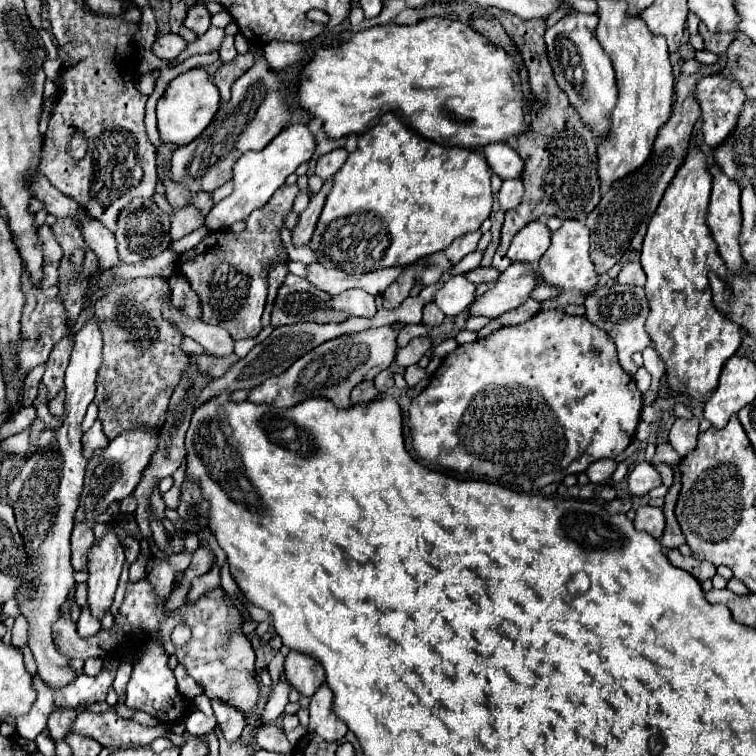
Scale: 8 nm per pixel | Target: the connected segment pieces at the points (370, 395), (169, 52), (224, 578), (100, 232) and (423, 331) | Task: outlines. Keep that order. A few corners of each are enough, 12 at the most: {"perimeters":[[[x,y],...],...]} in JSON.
{"perimeters":[[[363,381],[351,393],[353,405],[379,397],[373,381]],[[159,35],[153,51],[159,59],[169,61],[185,49],[179,35]],[[227,559],[221,567],[221,587],[237,601],[237,583],[229,573]],[[83,219],[87,245],[97,253],[99,267],[121,263],[115,235],[95,219]],[[405,325],[397,335],[397,347],[405,347],[411,339],[427,335],[427,327]]]}

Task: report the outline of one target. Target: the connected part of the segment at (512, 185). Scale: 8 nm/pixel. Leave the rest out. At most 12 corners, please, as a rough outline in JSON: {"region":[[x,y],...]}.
{"region":[[521,179],[503,181],[499,203],[503,211],[523,197]]}

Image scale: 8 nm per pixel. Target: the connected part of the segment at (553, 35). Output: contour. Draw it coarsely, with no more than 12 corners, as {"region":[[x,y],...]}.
{"region":[[597,15],[545,33],[555,79],[595,139],[617,101]]}

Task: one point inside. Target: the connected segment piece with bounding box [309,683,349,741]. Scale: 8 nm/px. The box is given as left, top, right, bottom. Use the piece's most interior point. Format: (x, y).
(323, 722)

